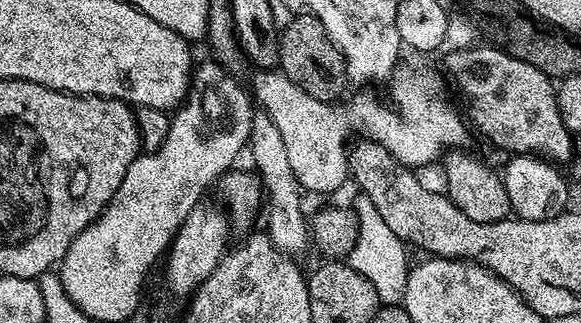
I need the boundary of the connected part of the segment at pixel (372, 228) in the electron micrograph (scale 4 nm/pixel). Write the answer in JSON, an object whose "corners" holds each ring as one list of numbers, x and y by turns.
{"corners":[[363,193,356,195,352,201,352,208,359,219,359,231,354,249,346,257,346,262,370,281,383,306,401,306,404,301,406,281,409,279,410,270,410,262,408,263,406,255,407,246,398,238,396,233,387,228,386,221,379,216,374,203]]}

